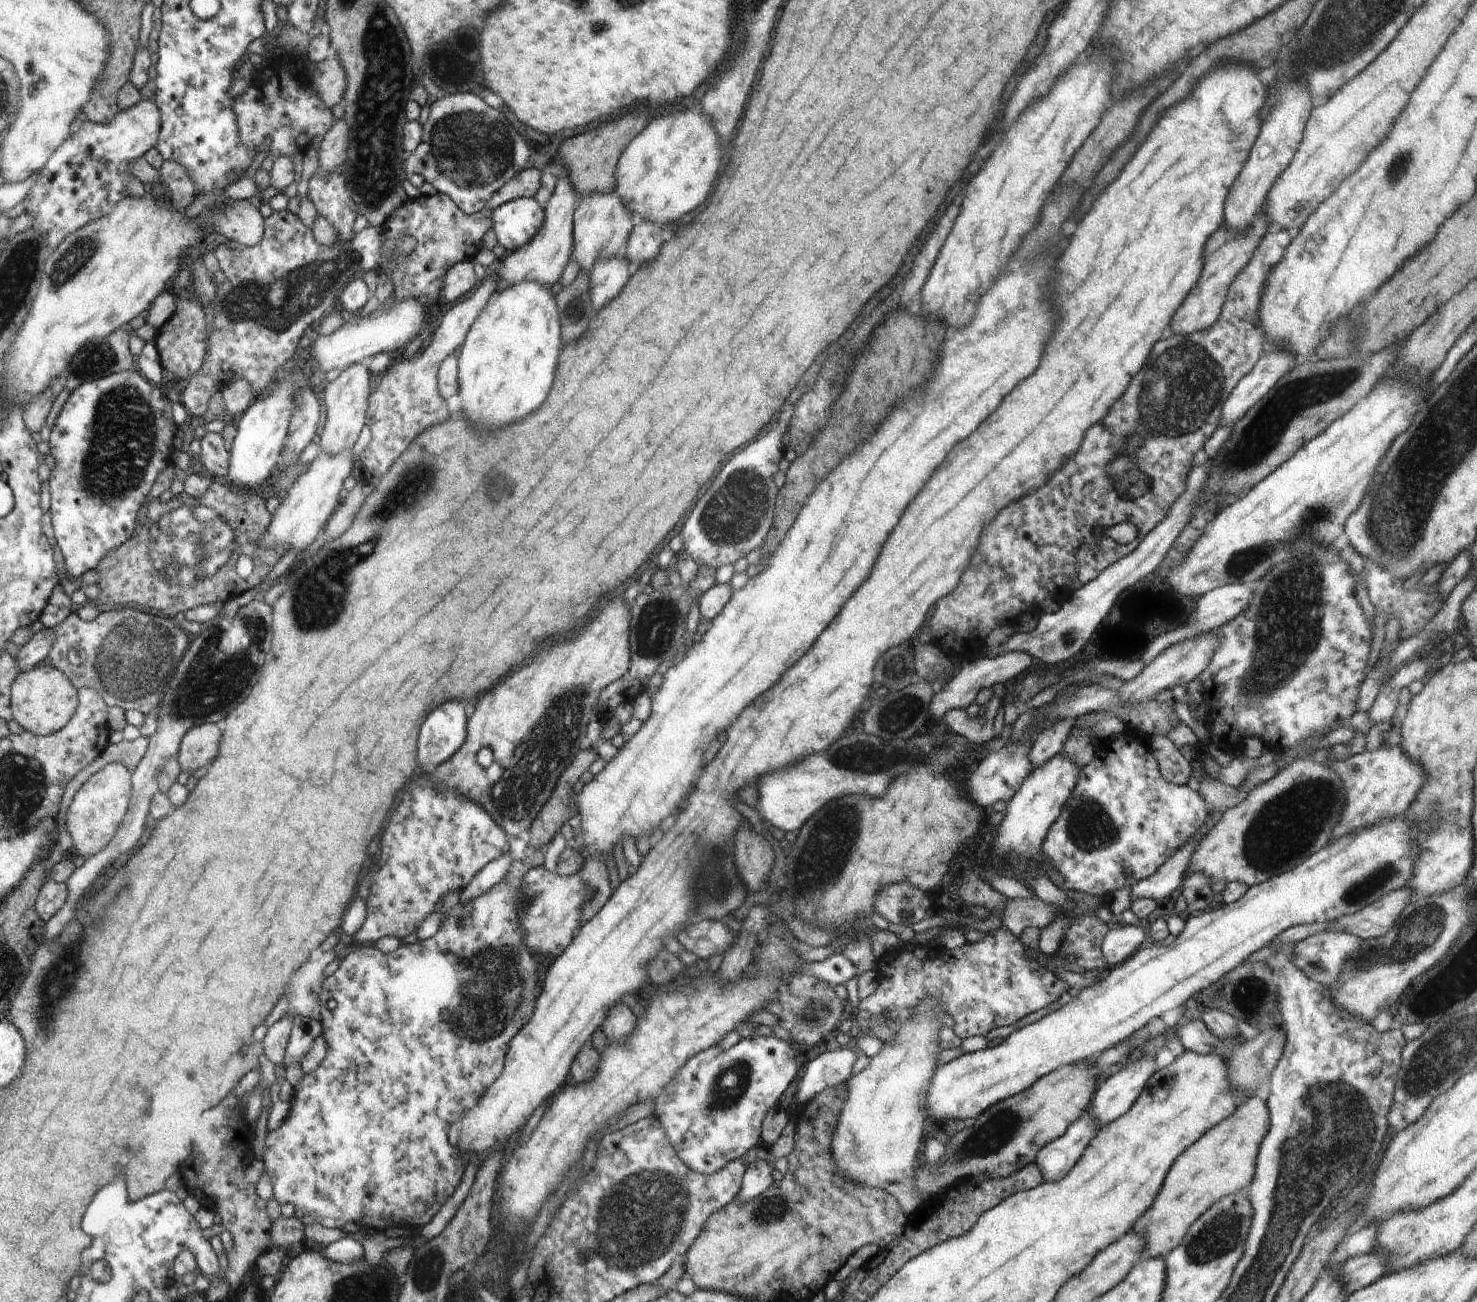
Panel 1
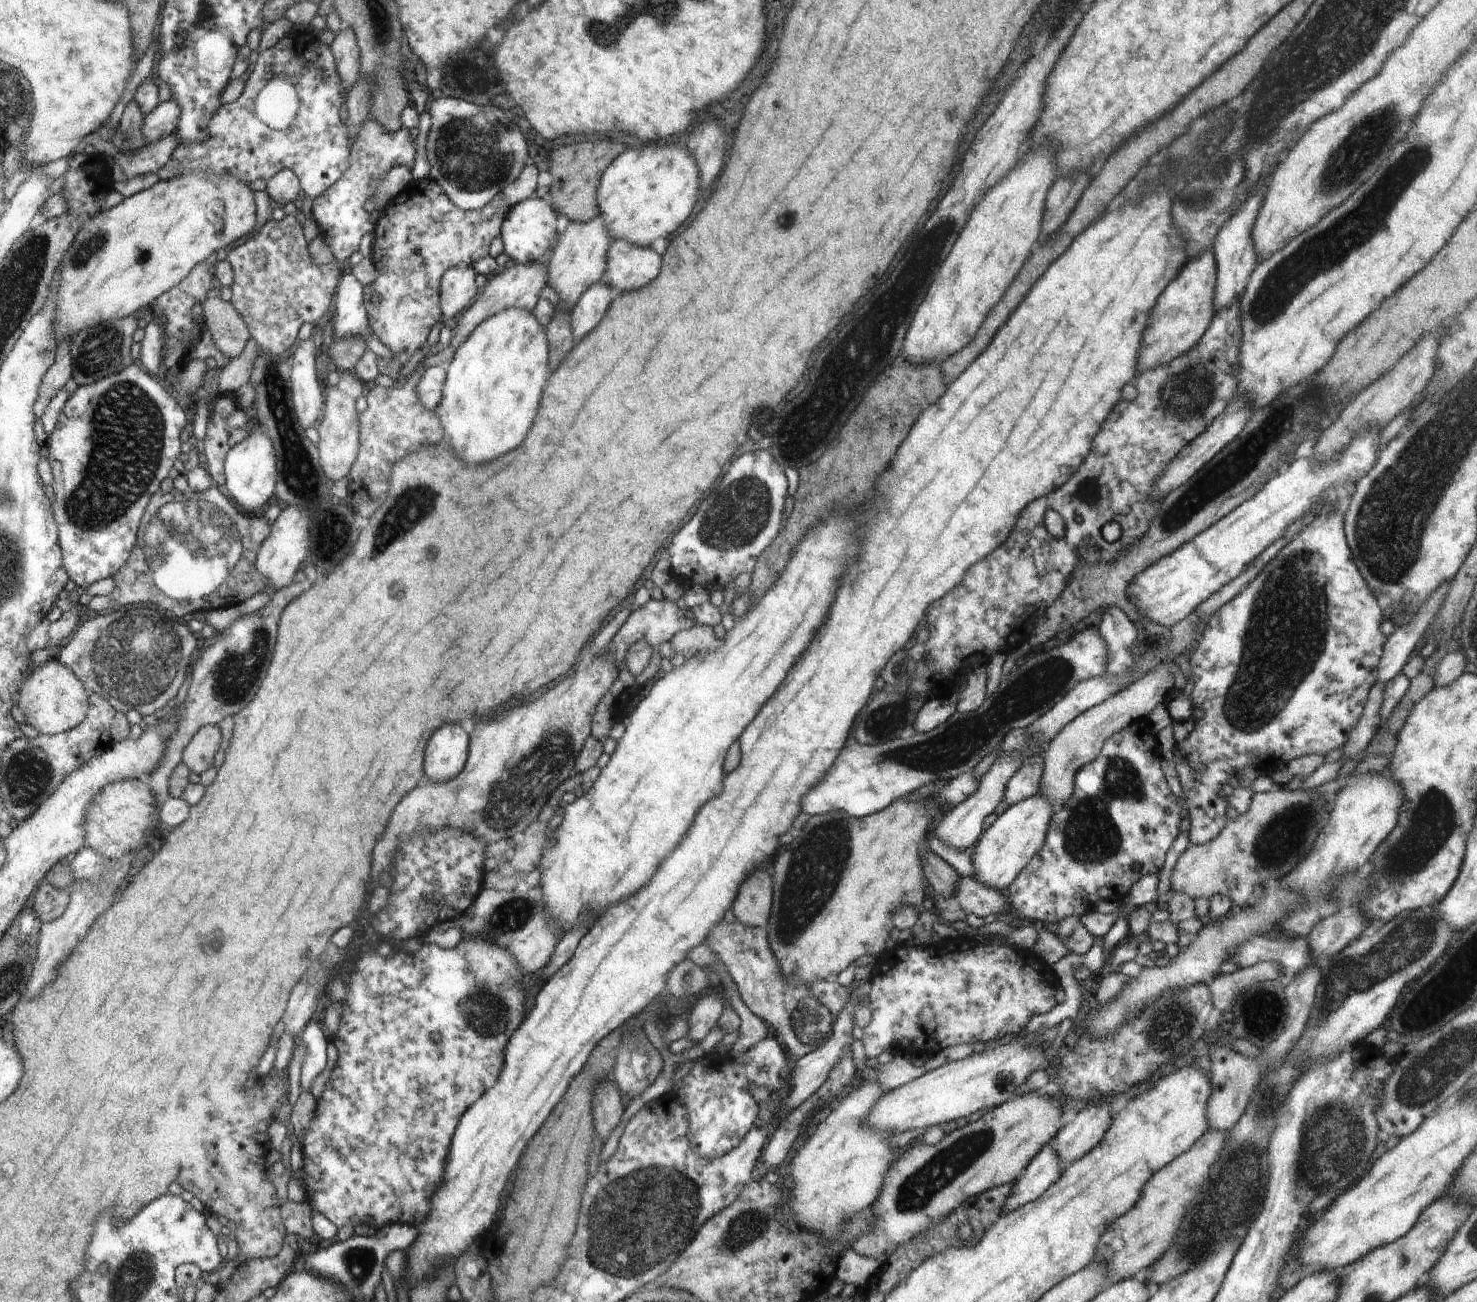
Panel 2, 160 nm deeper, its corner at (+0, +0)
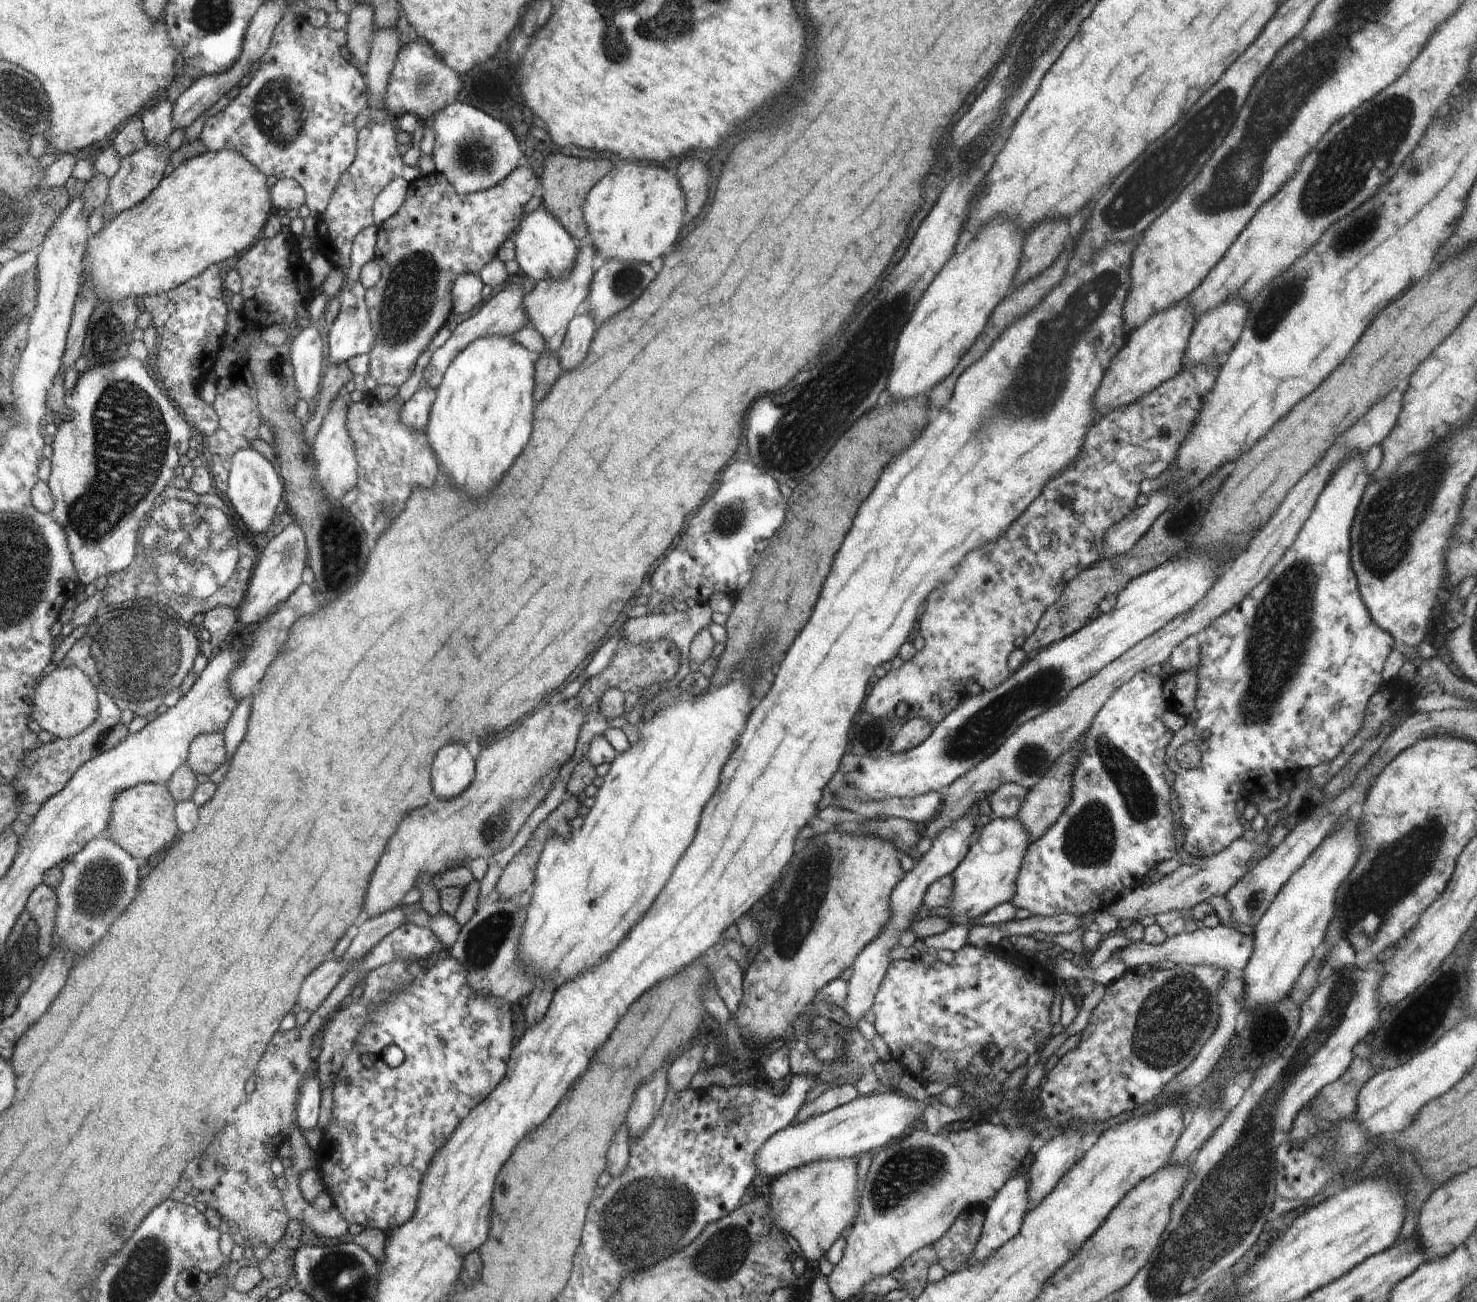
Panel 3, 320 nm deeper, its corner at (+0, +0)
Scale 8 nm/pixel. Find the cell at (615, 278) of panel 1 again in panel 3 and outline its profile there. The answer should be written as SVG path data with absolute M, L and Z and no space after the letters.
M584 309L578 312L570 322L564 344L557 352L557 359L564 370L576 370L582 360L586 358L590 340L594 338L596 322L593 315L589 315Z

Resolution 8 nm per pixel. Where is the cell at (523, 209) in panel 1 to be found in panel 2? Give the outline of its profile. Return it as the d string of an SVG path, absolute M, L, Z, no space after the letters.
M536 196L523 200L520 204L514 205L508 219L504 222L502 229L502 240L504 253L510 258L512 264L532 265L533 263L544 262L542 256L550 250L552 240L559 236L556 230L556 214L546 204L546 199L536 200Z

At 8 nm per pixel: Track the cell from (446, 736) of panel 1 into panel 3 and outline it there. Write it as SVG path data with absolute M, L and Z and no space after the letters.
M450 744L434 758L434 794L447 801L458 798L473 784L477 774L472 754L458 744Z

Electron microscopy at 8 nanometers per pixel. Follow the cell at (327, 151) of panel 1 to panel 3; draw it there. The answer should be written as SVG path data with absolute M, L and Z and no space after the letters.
M396 27L378 29L373 34L371 51L364 65L366 82L369 82L370 94L367 97L370 97L371 106L367 108L370 108L370 111L383 106L389 76L402 46Z

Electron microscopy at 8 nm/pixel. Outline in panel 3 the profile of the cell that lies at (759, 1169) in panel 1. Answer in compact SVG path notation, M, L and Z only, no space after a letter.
M844 1083L834 1087L830 1086L829 1089L818 1096L813 1102L805 1102L801 1106L794 1123L805 1121L811 1116L818 1116L830 1112L836 1107L853 1101L858 1096L860 1095L855 1085Z

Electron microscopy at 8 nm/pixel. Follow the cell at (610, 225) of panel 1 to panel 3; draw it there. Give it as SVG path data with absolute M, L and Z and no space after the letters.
M592 245L578 251L575 267L562 279L537 281L534 289L524 296L524 310L528 314L528 327L533 326L544 338L545 348L557 353L564 344L570 322L577 316L589 296L589 286L593 280L592 261L596 250Z

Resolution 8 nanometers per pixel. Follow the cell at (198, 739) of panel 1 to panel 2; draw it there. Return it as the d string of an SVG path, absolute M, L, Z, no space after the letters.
M204 725L198 729L193 740L185 746L181 761L190 772L202 774L214 762L214 754L220 748L220 728L218 725Z

